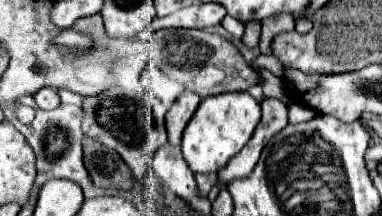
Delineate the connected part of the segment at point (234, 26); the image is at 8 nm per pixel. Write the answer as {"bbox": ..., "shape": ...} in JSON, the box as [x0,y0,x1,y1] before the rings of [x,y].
{"bbox":[220,16,244,38],"shape":[[[224,16],[224,20],[220,22],[234,38],[242,38],[242,34],[244,34],[244,24],[242,22],[238,22],[236,18],[230,18],[230,16]]]}

